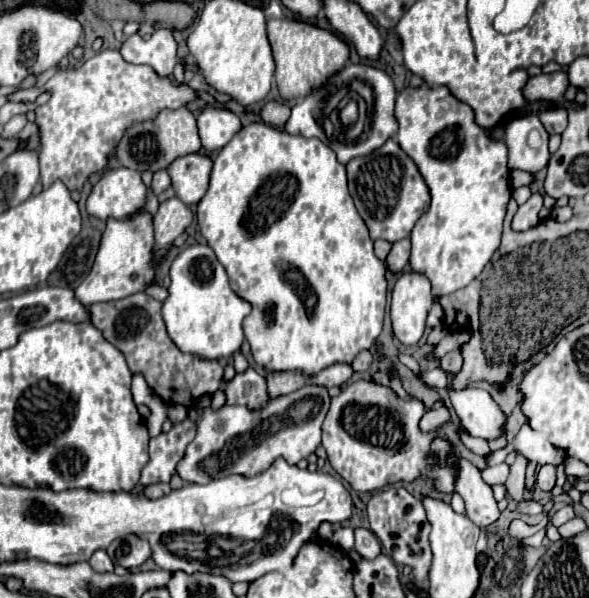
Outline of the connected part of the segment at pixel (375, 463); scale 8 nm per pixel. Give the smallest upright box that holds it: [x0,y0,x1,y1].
[323,380,459,494]

